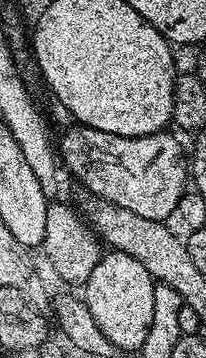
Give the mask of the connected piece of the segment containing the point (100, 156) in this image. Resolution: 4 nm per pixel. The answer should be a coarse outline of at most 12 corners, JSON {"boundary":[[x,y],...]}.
{"boundary":[[80,123],[59,161],[143,219],[168,222],[187,189],[169,131],[124,137]]}

